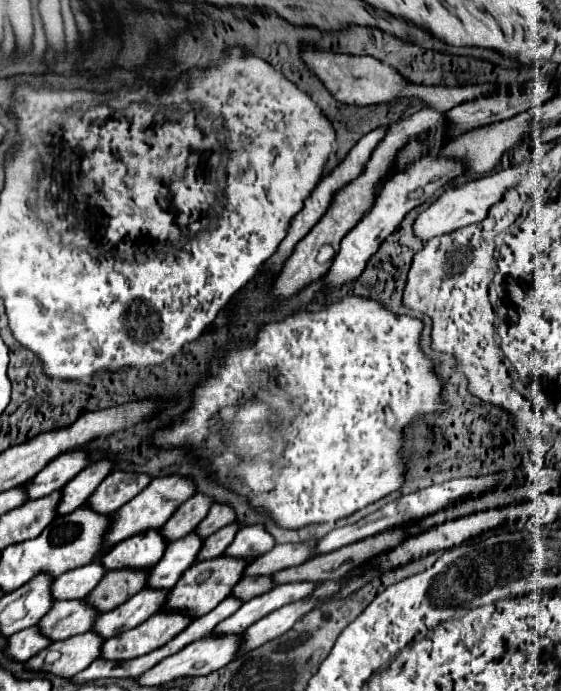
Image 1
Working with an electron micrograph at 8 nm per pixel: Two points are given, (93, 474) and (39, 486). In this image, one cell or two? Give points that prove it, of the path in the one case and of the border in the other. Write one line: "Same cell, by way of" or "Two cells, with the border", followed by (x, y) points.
Two cells, with the border (60, 490), (66, 486), (66, 483), (70, 482), (70, 479), (73, 479), (89, 464)

